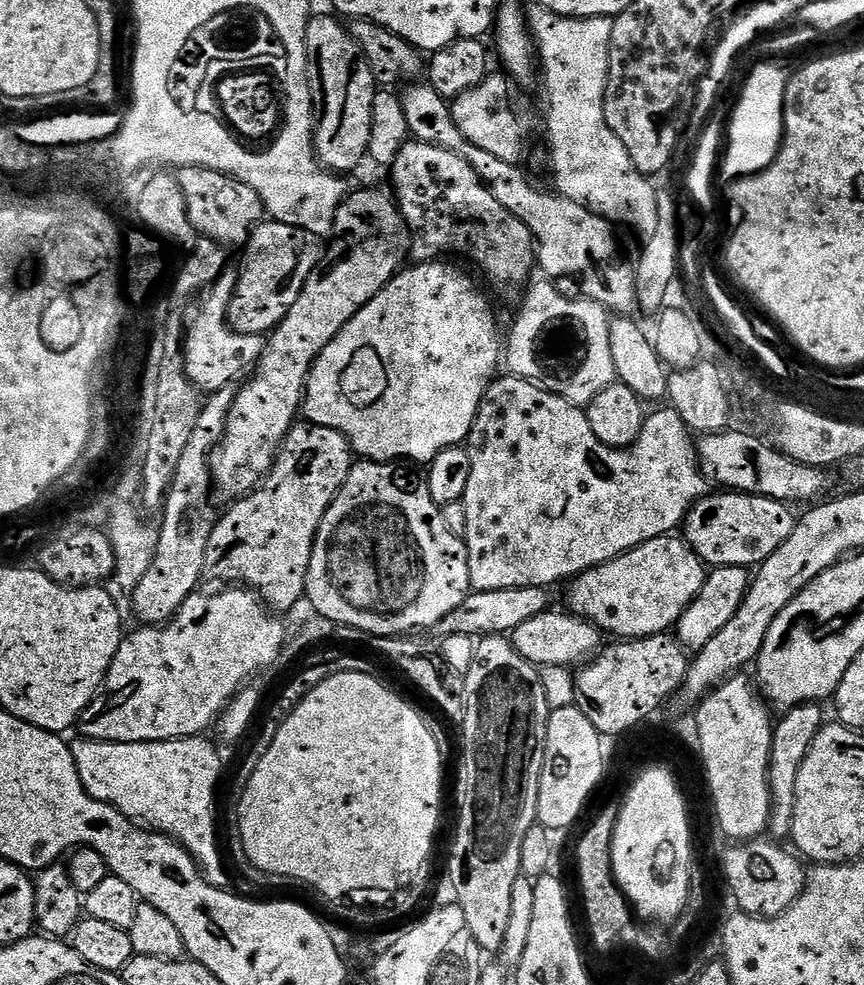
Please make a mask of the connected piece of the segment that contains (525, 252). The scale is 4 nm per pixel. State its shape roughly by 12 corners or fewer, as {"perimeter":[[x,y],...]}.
{"perimeter":[[412,138],[390,172],[413,261],[533,279],[526,222],[466,158]]}

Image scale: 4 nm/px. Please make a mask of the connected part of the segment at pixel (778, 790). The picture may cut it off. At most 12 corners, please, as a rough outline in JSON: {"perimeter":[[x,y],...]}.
{"perimeter":[[819,703],[775,721],[768,832],[791,837],[798,770],[826,723]]}

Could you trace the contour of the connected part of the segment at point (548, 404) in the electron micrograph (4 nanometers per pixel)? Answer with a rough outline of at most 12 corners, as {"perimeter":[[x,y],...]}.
{"perimeter":[[511,374],[466,441],[475,591],[548,588],[709,491],[670,406],[611,448]]}

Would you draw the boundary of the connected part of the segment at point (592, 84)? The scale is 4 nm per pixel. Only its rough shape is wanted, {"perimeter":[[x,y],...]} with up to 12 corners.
{"perimeter":[[526,12],[555,191],[658,230],[657,185],[606,122],[611,16]]}

